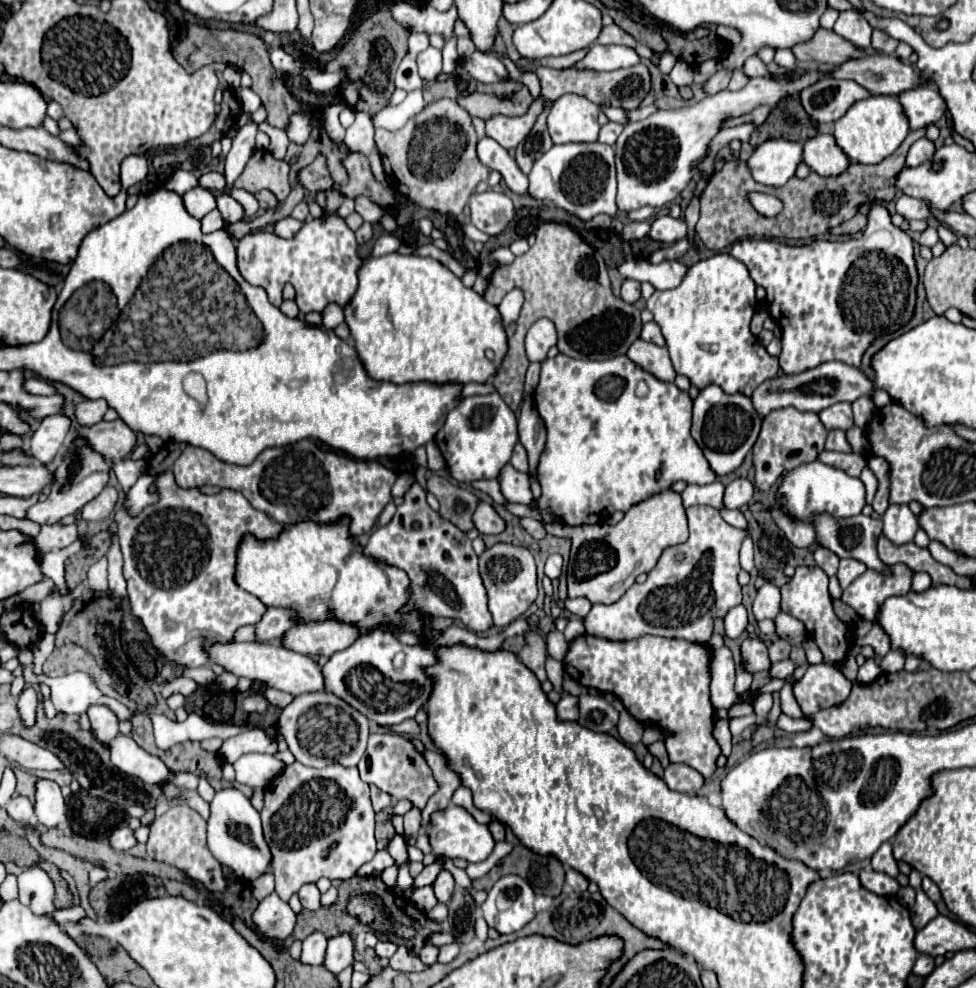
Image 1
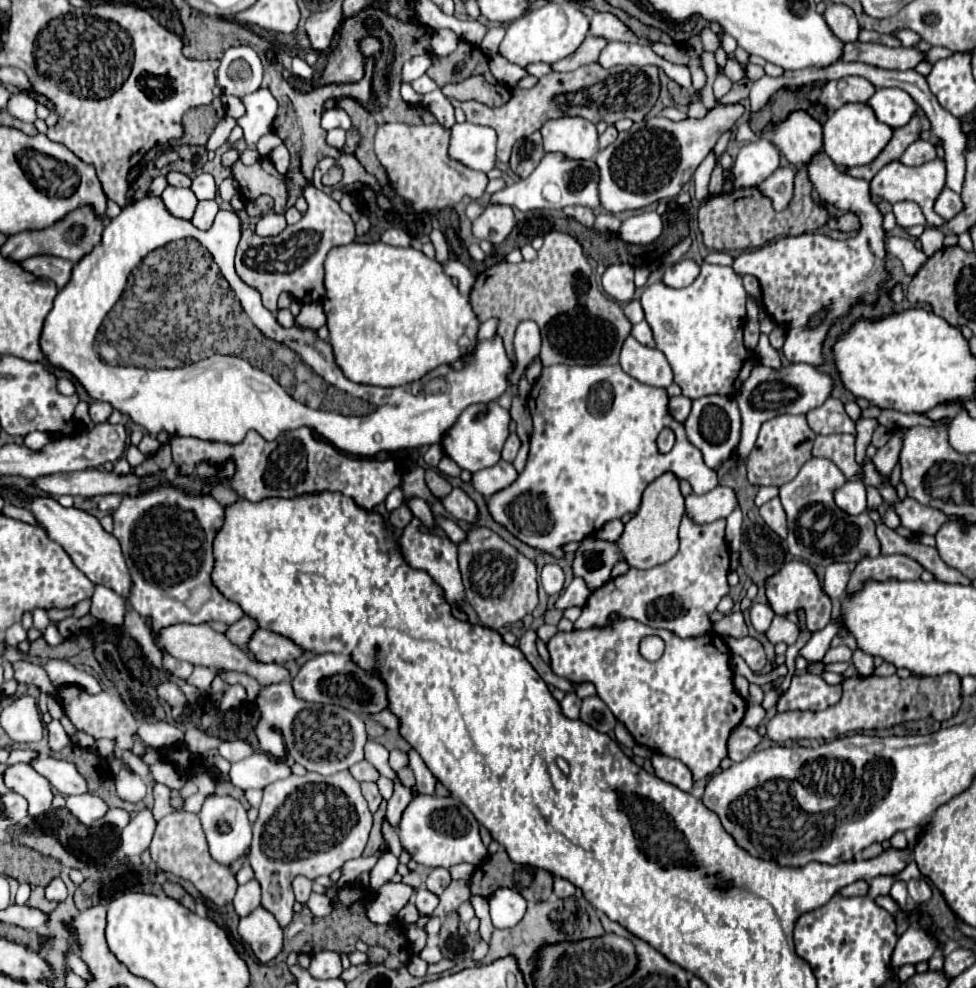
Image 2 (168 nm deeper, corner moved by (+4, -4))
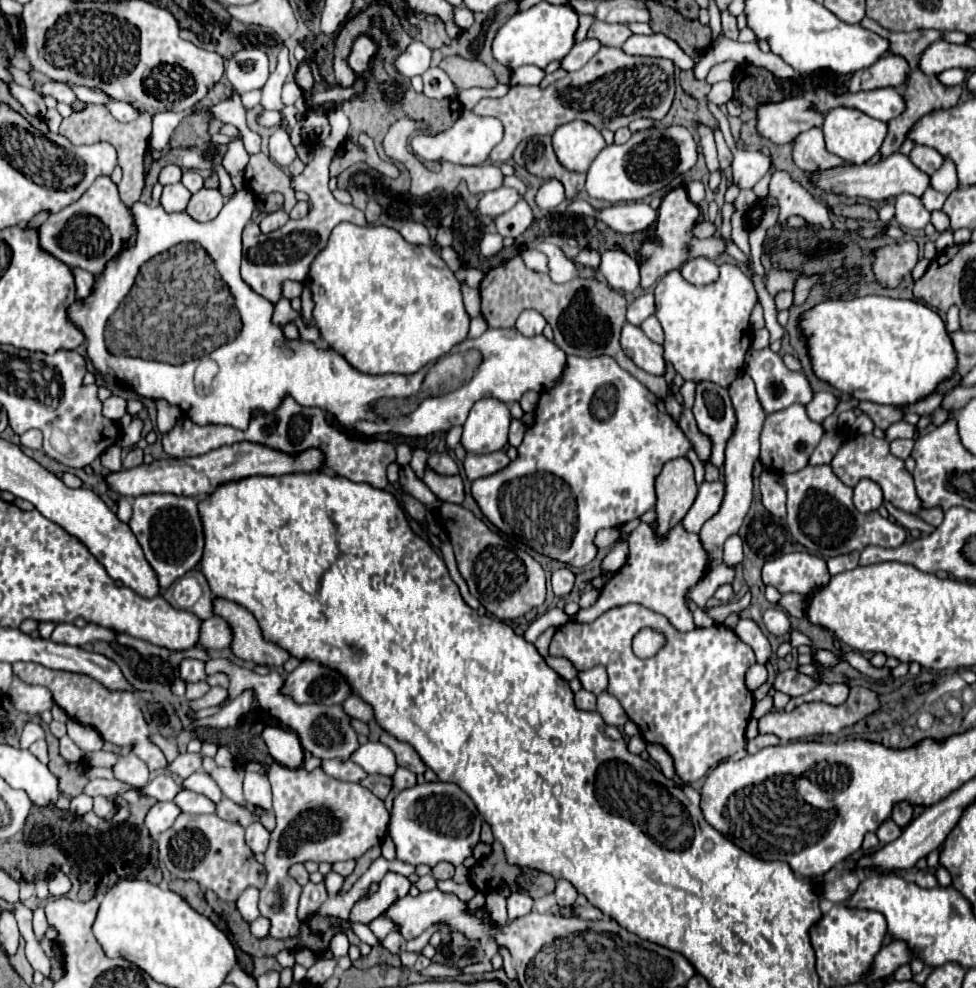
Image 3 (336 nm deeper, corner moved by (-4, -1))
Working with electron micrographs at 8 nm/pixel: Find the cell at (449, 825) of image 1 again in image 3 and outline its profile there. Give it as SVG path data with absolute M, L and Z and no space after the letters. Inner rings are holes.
M432 781L404 789L396 795L394 807L390 811L388 835L396 845L396 859L410 865L424 863L428 867L448 861L455 866L454 881L462 883L469 880L469 875L461 865L466 857L472 855L474 845L480 841L480 827L482 815L458 785Z

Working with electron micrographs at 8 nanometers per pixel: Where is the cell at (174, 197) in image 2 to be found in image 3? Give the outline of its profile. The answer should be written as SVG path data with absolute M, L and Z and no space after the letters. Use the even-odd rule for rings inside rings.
M174 183L174 185L164 187L162 197L160 197L160 205L164 207L164 211L176 213L176 211L186 209L188 199L190 199L190 191L182 183Z

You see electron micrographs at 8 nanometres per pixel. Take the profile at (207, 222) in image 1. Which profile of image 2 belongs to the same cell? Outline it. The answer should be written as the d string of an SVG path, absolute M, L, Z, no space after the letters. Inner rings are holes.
M206 200L206 202L198 202L198 208L194 212L194 218L192 218L192 224L200 230L208 230L218 214L218 204L214 200Z

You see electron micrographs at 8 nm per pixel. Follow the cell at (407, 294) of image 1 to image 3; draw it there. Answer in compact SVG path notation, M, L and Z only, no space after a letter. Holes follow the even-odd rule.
M338 223L324 251L312 261L304 285L312 291L312 315L320 337L362 373L416 373L446 355L468 335L470 317L464 309L456 275L428 245L412 245L386 225L358 227L354 223Z

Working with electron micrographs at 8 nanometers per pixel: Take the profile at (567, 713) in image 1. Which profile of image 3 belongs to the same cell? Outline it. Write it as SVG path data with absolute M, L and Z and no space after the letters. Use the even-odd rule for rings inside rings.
M580 689L576 693L576 707L582 711L596 711L596 695L586 689Z

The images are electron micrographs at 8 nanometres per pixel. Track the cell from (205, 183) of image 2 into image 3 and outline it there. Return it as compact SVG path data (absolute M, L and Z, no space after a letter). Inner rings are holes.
M186 169L186 171L184 171L184 175L182 175L182 185L184 185L190 193L196 193L198 189L202 189L202 187L204 187L204 179L202 179L196 171Z

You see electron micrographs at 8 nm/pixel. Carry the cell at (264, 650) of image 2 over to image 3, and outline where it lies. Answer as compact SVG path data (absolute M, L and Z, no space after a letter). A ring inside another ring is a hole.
M214 597L212 599L212 611L214 615L222 617L228 621L232 627L232 653L244 661L252 661L256 665L268 665L268 667L280 667L288 661L288 651L280 649L276 643L270 643L262 637L260 625L254 619L250 611L244 607L222 599Z

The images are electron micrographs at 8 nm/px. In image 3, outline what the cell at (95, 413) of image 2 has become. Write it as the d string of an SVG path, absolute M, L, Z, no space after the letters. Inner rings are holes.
M112 395L110 399L104 401L102 413L104 413L104 417L108 417L112 421L118 421L126 413L126 399L122 399L118 395Z

